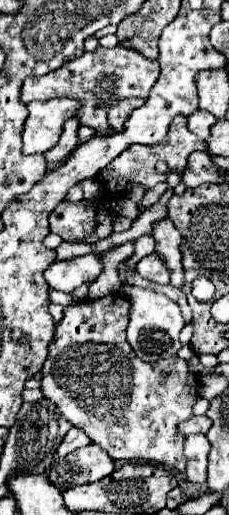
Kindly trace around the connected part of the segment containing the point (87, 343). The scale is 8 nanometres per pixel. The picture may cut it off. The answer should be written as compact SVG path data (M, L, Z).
M120 293L66 307L64 319L56 327L56 337L44 361L42 391L52 403L56 403L66 421L84 429L84 433L88 433L88 437L104 451L108 451L112 459L148 459L160 463L166 469L184 471L184 435L178 431L178 423L192 417L192 405L198 399L198 377L180 357L166 359L164 365L140 361L126 341L128 311L128 299L120 297Z

